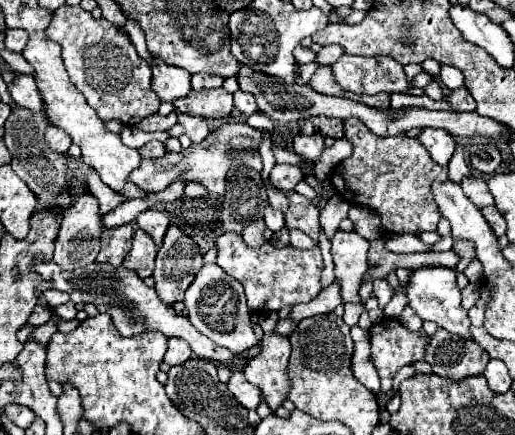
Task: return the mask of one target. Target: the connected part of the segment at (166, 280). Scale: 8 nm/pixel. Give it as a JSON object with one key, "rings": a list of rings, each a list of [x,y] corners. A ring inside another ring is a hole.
{"rings":[[[169,225],[163,245],[157,251],[157,267],[153,273],[157,295],[167,305],[183,301],[185,289],[191,285],[201,267],[203,255],[199,245],[177,225]]]}

